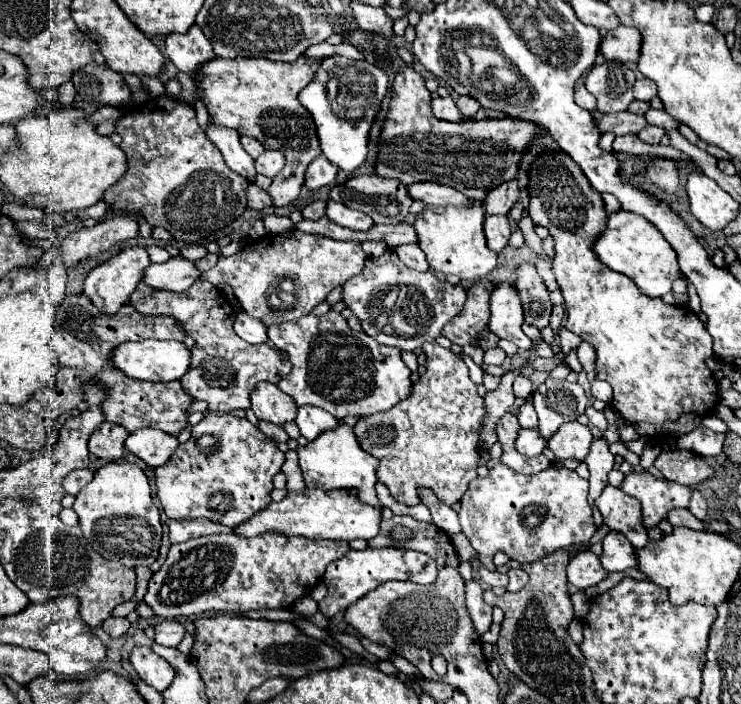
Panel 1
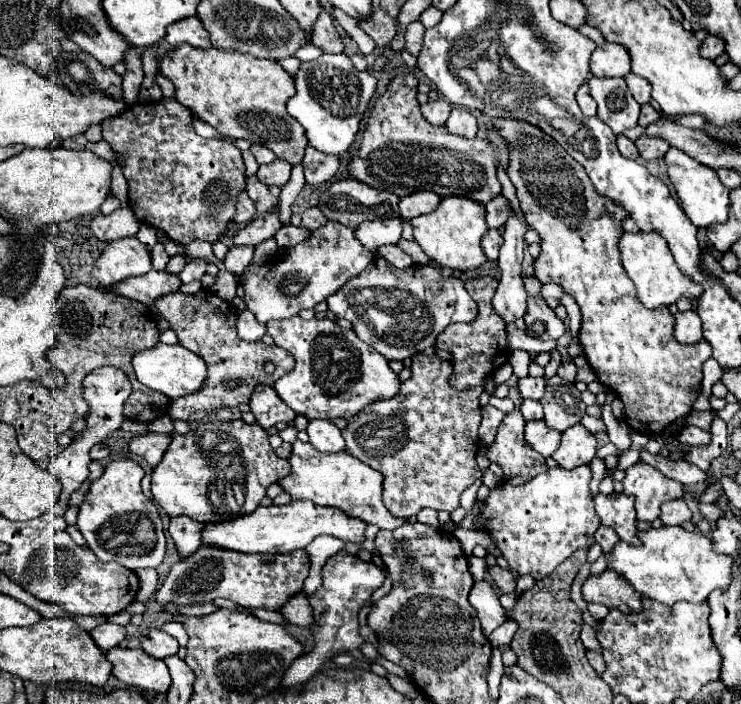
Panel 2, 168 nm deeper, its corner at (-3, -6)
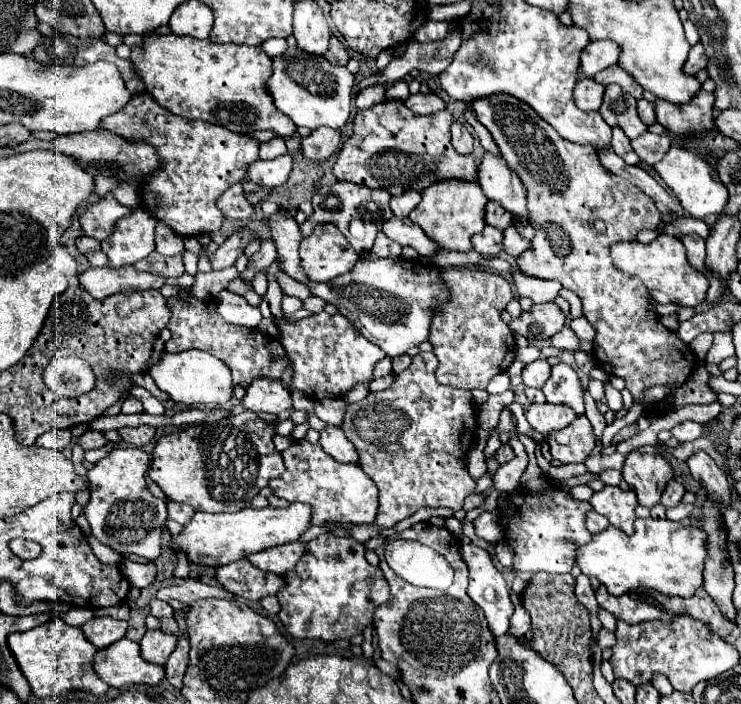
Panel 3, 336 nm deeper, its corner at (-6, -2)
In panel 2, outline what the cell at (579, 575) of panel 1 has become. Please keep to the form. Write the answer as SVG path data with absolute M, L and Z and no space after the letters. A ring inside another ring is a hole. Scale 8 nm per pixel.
M606 569L602 575L590 575L582 585L582 595L588 603L602 603L624 613L640 611L640 593L632 591L616 571Z

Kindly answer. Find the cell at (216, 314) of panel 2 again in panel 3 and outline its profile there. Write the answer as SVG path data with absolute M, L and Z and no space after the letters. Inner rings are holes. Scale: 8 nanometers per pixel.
M179 297L167 299L167 305L171 309L171 319L167 327L171 329L171 339L165 343L167 353L179 353L187 349L201 349L215 357L219 357L233 373L233 383L249 385L257 377L273 377L279 379L283 369L289 365L289 357L283 351L283 345L269 335L263 335L259 329L247 329L239 325L231 325L223 319L219 319L219 313L215 309L213 301L199 301L189 299L181 301Z

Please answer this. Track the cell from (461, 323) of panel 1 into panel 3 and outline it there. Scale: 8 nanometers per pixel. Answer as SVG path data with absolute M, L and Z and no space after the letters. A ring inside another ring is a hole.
M451 267L443 269L439 273L439 279L443 279L445 287L451 291L451 299L439 307L431 319L431 331L429 331L429 343L433 345L433 353L439 359L437 367L437 381L441 385L451 385L459 389L487 389L487 383L503 373L513 361L515 361L515 337L511 329L501 321L499 313L507 307L507 303L513 299L513 289L509 281L505 281L499 273L485 271L485 269L469 269L469 267Z

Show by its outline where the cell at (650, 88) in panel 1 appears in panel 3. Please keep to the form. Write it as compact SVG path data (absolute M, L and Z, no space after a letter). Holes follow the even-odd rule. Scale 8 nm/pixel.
M619 65L615 67L607 67L603 69L599 75L593 77L597 83L603 83L603 85L611 85L611 83L617 83L619 87L623 87L623 91L627 91L629 95L633 95L635 99L641 99L643 95L643 89L635 83L635 79L631 79L631 75L627 75Z

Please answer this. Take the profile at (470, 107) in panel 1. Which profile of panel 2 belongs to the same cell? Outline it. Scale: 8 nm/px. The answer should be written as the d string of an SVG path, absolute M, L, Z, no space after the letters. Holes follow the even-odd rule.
M460 107L452 109L452 115L450 115L446 127L448 127L450 133L460 135L460 137L468 137L468 139L476 137L476 133L478 133L478 121L476 121L476 117L470 111L460 109Z

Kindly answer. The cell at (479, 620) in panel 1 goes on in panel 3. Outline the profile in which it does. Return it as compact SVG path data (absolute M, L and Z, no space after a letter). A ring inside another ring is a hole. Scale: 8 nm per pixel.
M463 543L461 545L461 557L463 557L463 561L467 563L467 569L469 569L469 589L467 589L469 597L483 609L483 613L487 617L487 623L489 623L489 629L495 637L507 633L509 619L513 615L513 603L509 599L509 587L507 587L503 575L497 571L491 555L477 545Z

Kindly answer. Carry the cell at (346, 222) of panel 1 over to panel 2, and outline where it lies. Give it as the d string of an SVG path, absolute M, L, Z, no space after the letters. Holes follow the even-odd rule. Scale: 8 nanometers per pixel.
M378 219L378 221L368 221L360 223L354 231L356 239L366 247L366 249L378 249L388 243L398 243L402 235L402 225L400 219Z

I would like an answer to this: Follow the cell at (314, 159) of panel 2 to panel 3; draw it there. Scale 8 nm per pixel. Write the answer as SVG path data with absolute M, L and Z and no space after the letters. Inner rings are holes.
M319 127L315 131L311 131L309 137L301 139L301 149L305 153L305 157L315 159L315 161L323 161L327 157L331 157L341 143L341 133L331 129L331 127Z

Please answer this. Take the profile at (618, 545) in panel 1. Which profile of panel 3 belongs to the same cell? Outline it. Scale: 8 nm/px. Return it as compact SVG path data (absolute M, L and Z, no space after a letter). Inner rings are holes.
M589 511L587 519L585 519L585 525L587 525L589 533L599 533L609 525L609 521L603 515L599 515L597 511Z

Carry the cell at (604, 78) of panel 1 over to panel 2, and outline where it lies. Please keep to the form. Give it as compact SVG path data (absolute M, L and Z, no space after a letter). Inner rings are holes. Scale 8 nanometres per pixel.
M592 77L588 81L590 93L598 103L598 117L612 127L614 133L636 127L640 105L628 91L624 77Z

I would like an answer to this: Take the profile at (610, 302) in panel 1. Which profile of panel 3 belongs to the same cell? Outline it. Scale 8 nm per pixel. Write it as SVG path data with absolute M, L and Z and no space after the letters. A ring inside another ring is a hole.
M491 95L489 99L475 99L475 103L471 103L471 107L473 107L477 119L479 119L479 121L489 129L489 133L493 135L493 139L495 139L499 151L501 151L503 157L507 159L507 165L521 177L521 181L523 181L525 187L527 187L527 211L529 211L529 223L531 223L531 227L535 229L535 237L531 239L531 247L529 247L527 251L523 251L523 253L517 257L517 261L515 261L517 267L519 267L519 271L525 273L525 275L529 275L529 277L555 279L555 281L559 281L565 289L573 291L573 293L581 299L581 303L583 303L583 315L587 317L587 321L589 321L589 323L595 327L595 331L597 331L595 341L593 341L593 359L595 359L595 365L599 365L607 375L619 375L619 377L623 377L625 383L627 383L627 389L631 391L631 395L633 395L635 399L639 399L639 397L643 395L643 391L645 391L647 387L653 387L653 385L663 385L663 383L679 383L679 385L681 385L681 383L685 383L687 377L691 375L693 367L695 367L695 355L691 353L691 347L689 347L687 343L683 343L683 341L677 337L677 333L665 329L665 327L657 321L657 315L655 315L655 313L651 311L651 307L649 307L649 291L647 291L647 287L643 287L643 281L641 281L641 279L635 279L633 275L627 275L627 273L623 273L623 271L617 271L617 267L613 265L611 255L609 255L609 249L611 249L613 243L635 241L635 237L637 237L637 233L639 233L641 229L659 229L659 225L661 225L661 213L659 213L659 209L655 207L653 199L649 199L649 197L647 197L643 191L639 191L639 187L635 187L633 183L629 183L629 181L625 181L625 179L621 179L621 177L609 173L609 171L599 163L599 157L597 157L595 149L593 149L589 143L587 143L587 145L577 145L577 143L571 143L571 141L563 139L545 119L541 119L541 117L539 117L527 103L523 103L521 99L515 99L515 97L511 97L511 95Z

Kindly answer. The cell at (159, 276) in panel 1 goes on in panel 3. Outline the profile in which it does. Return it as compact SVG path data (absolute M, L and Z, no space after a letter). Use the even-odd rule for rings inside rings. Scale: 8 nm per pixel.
M89 267L79 275L79 285L95 299L105 299L109 295L125 291L161 289L165 285L165 279L151 273L135 271L133 267Z

